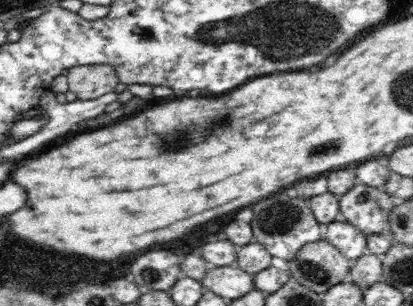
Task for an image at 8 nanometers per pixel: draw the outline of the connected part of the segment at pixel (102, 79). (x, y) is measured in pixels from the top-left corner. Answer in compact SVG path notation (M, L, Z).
M85 65L69 69L68 90L75 92L79 100L93 100L115 90L119 84L117 73L111 65Z

